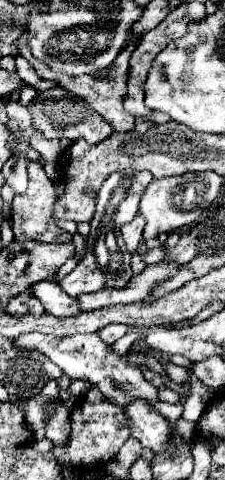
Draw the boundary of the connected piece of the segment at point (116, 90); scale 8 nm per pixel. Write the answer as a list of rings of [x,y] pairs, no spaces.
[[[139,35],[133,43],[124,48],[124,51],[116,57],[116,61],[114,61],[114,69],[110,71],[110,75],[108,77],[104,77],[104,79],[94,79],[92,75],[82,75],[82,77],[66,77],[64,73],[54,73],[54,71],[50,71],[46,65],[42,65],[42,63],[38,63],[38,59],[34,59],[32,55],[30,55],[30,49],[28,49],[28,45],[20,45],[20,51],[22,51],[22,57],[36,69],[36,73],[42,77],[42,79],[58,79],[58,83],[60,83],[60,87],[64,87],[66,91],[70,89],[74,95],[78,95],[80,99],[86,99],[86,103],[90,103],[90,107],[94,107],[118,133],[128,133],[128,131],[132,131],[134,129],[134,125],[136,125],[136,121],[134,121],[134,117],[130,115],[130,113],[126,113],[126,109],[124,109],[124,105],[122,105],[122,99],[124,99],[124,95],[126,95],[126,73],[128,73],[128,63],[130,63],[130,55],[134,53],[134,50],[137,48],[139,44],[139,39],[142,35]]]

